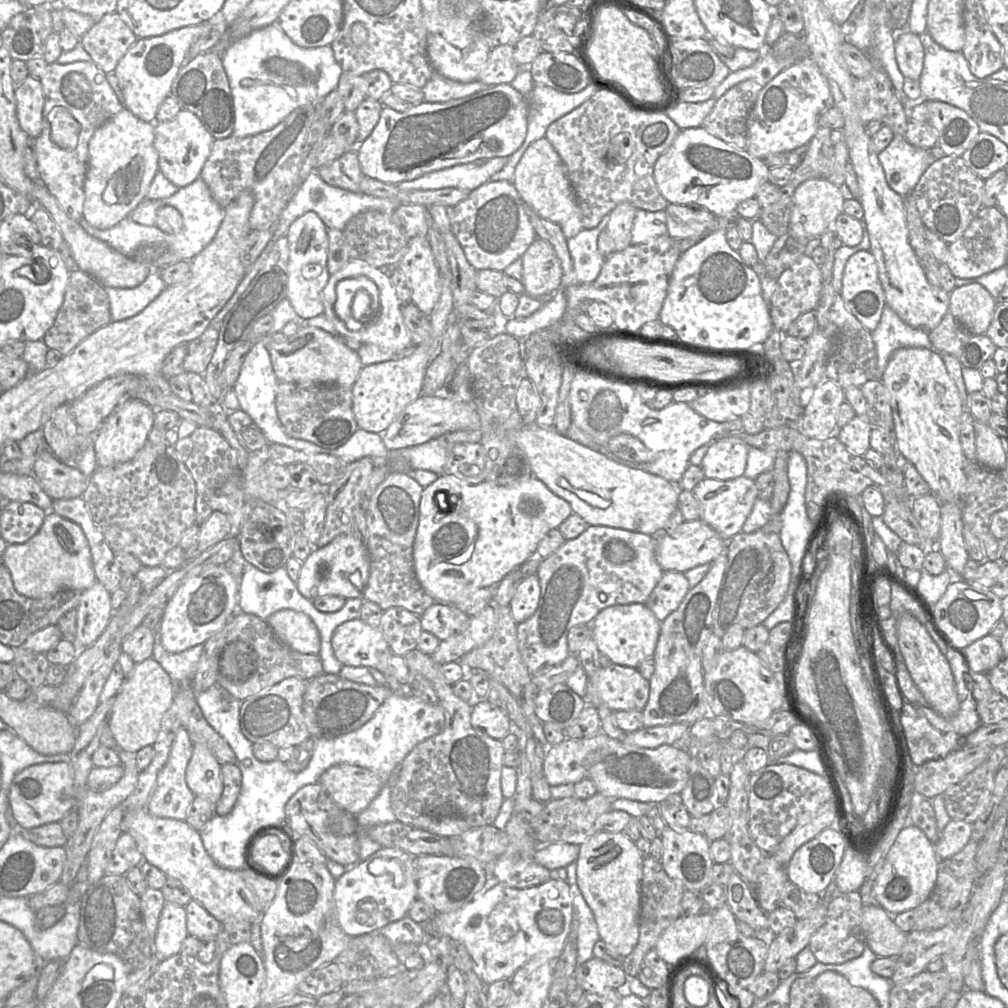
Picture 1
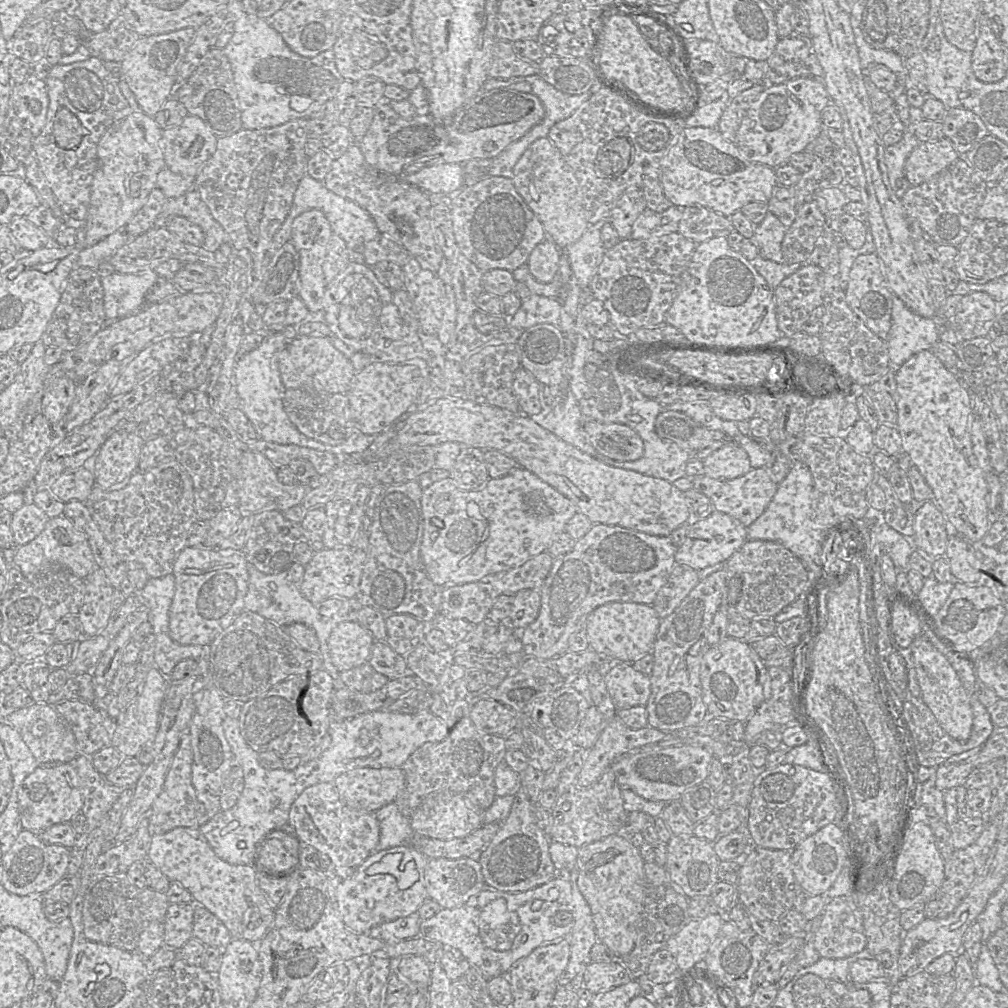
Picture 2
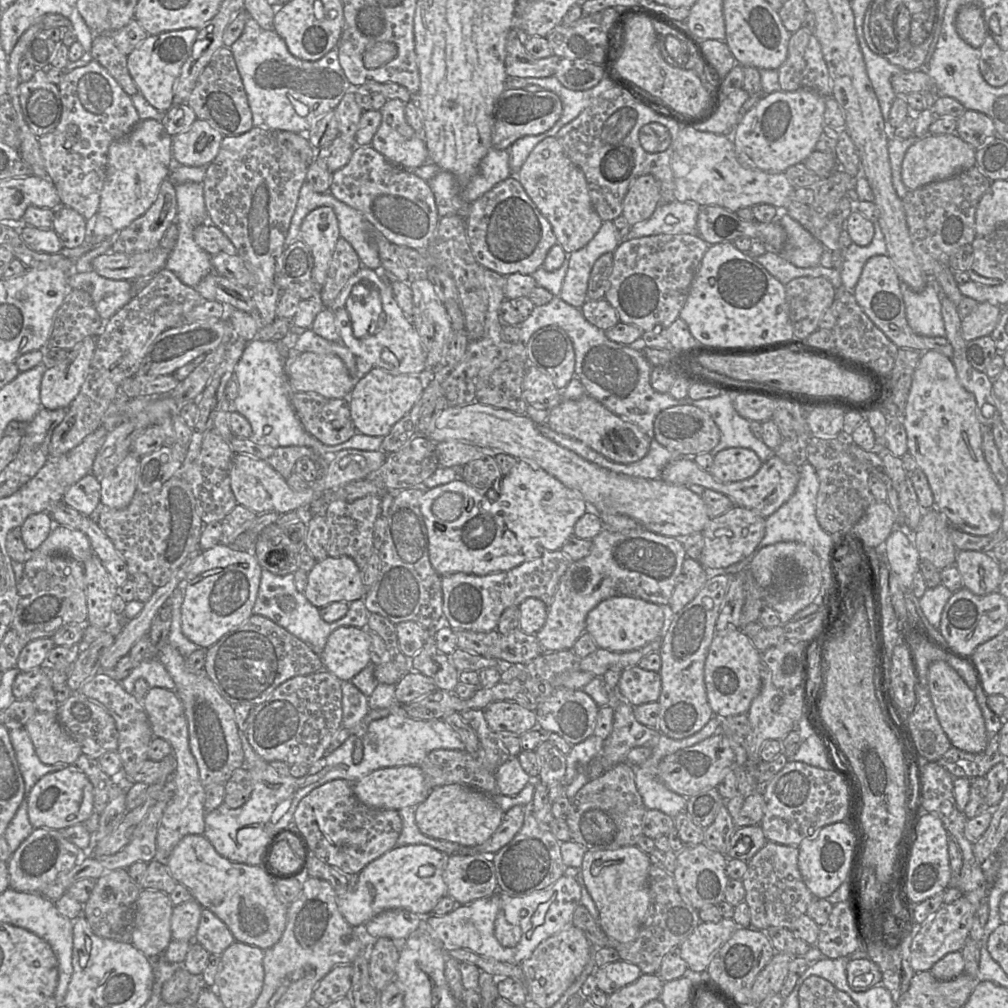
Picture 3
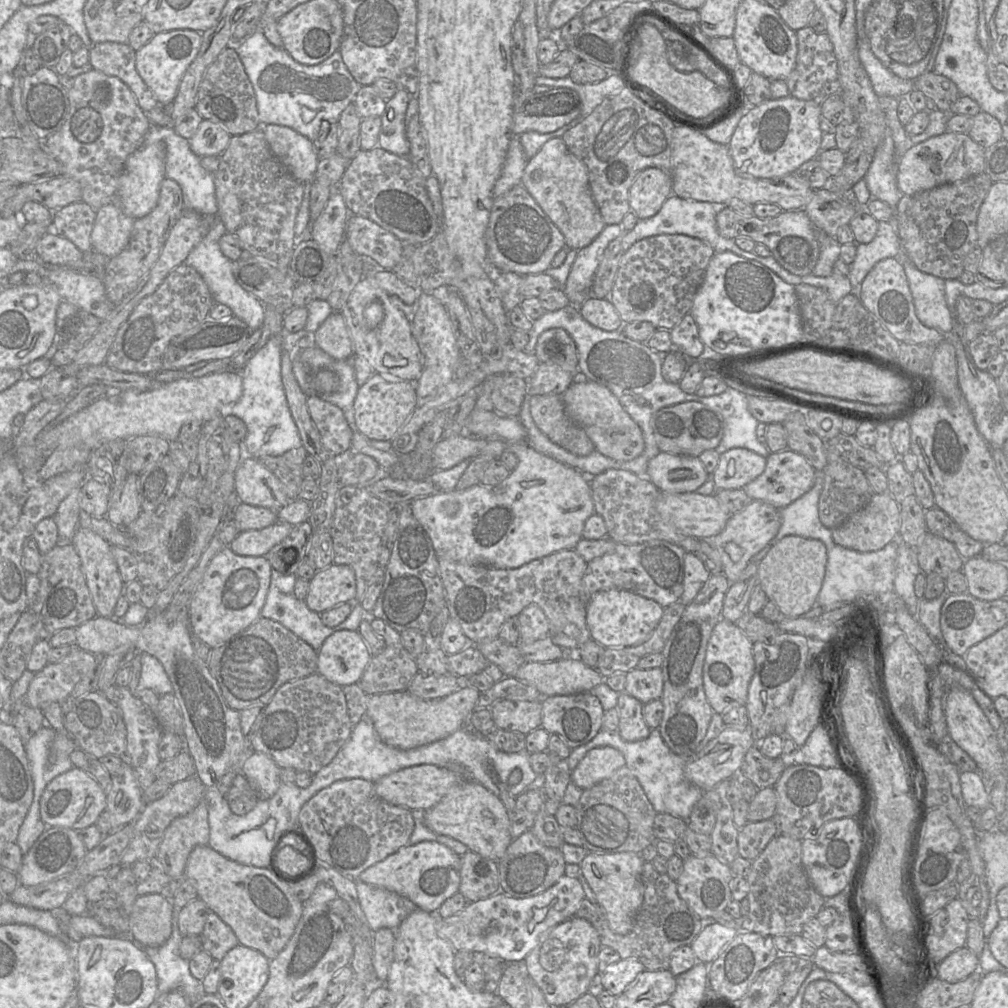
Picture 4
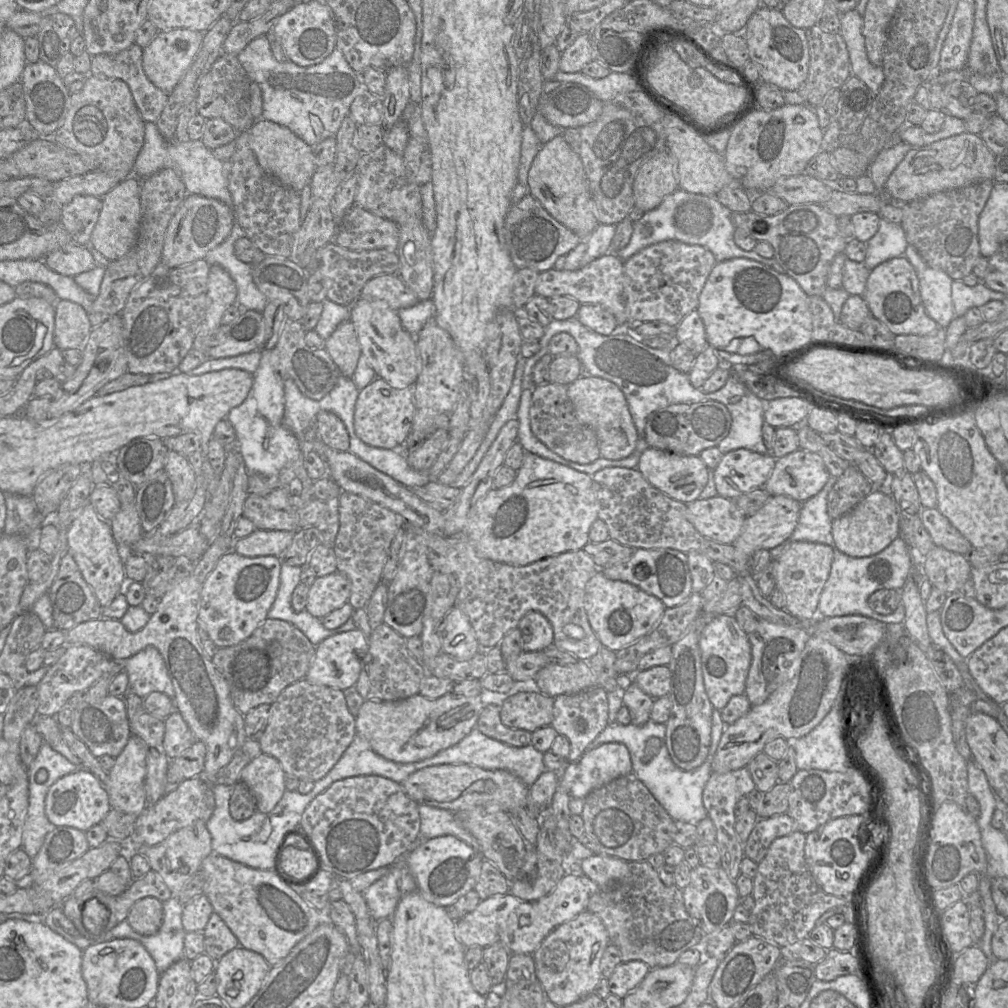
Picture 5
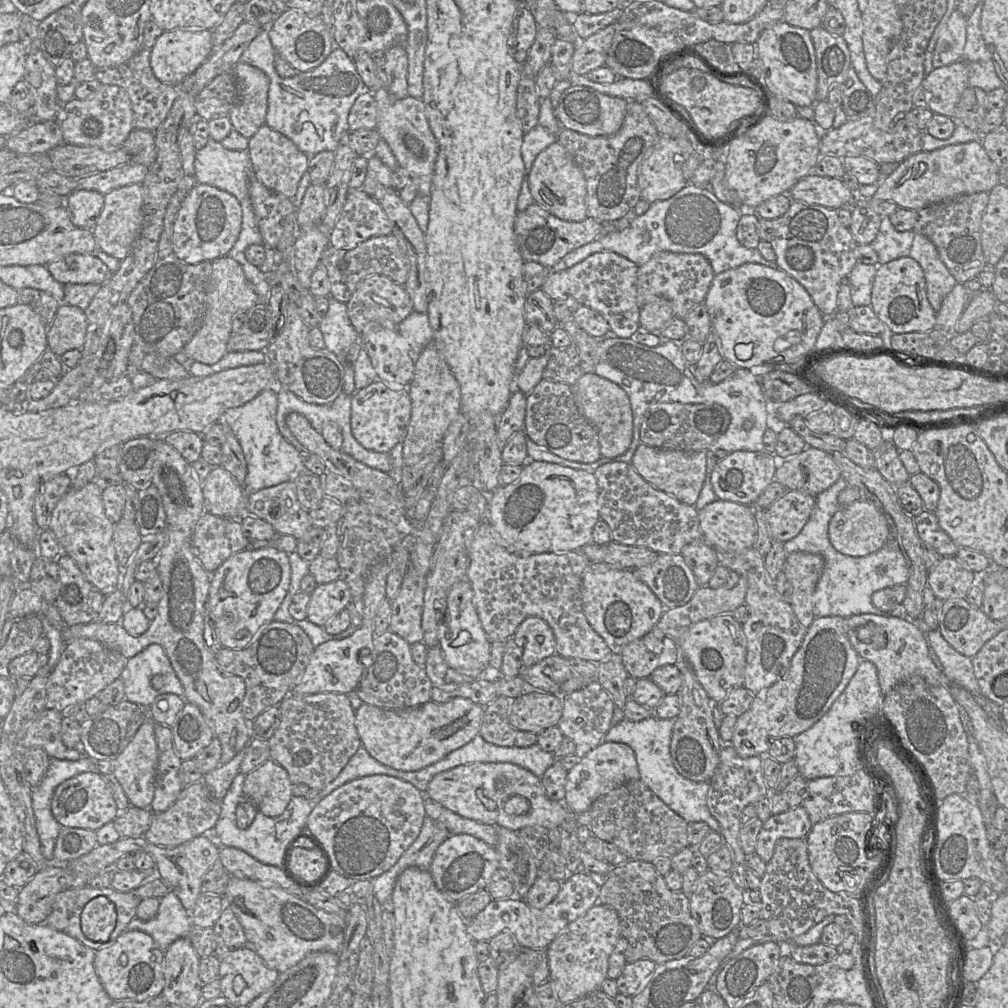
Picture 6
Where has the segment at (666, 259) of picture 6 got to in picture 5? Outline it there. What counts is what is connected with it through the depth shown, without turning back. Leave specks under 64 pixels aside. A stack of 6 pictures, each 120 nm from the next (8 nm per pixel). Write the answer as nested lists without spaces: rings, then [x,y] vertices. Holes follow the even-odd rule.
[[[676,240],[662,241],[635,253],[624,262],[624,299],[630,323],[663,321],[677,327],[686,315],[697,309],[700,293],[716,262],[713,253],[705,247]]]

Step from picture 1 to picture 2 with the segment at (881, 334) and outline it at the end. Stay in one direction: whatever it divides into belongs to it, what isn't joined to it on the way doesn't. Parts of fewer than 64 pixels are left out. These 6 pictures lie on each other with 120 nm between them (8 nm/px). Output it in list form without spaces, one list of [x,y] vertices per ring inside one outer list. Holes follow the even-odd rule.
[[[893,294],[892,325],[886,340],[892,369],[897,371],[914,354],[930,350],[938,341],[937,323],[915,314]]]

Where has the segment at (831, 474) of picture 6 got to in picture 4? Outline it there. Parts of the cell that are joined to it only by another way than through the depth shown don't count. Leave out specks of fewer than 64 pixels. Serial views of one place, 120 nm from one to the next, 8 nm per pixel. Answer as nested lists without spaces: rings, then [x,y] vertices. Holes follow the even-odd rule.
[[[787,448],[770,453],[764,472],[745,485],[743,490],[752,500],[763,500],[782,509],[807,493],[815,483],[815,476],[816,470],[809,461],[803,455]]]

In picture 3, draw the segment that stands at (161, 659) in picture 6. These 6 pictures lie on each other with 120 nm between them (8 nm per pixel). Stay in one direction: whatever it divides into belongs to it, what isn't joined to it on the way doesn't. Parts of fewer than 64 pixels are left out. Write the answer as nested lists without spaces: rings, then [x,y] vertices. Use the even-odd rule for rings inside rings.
[[[157,658],[143,659],[138,666],[133,667],[130,674],[120,683],[125,691],[133,694],[134,684],[139,678],[145,679],[150,687],[175,691],[175,683],[172,677]]]

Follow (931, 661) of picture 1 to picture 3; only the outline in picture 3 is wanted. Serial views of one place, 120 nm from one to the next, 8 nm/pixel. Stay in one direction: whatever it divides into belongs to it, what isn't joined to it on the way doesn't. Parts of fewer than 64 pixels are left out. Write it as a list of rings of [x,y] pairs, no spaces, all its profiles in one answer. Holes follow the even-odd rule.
[[[941,660],[929,665],[927,683],[936,716],[952,746],[969,753],[984,751],[989,738],[974,691],[949,664]]]

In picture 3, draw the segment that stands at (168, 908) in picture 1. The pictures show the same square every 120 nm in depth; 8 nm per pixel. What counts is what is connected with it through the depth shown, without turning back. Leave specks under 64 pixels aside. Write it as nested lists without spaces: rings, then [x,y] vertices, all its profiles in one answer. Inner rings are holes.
[[[194,899],[174,906],[171,917],[171,935],[174,940],[195,942],[202,909]]]

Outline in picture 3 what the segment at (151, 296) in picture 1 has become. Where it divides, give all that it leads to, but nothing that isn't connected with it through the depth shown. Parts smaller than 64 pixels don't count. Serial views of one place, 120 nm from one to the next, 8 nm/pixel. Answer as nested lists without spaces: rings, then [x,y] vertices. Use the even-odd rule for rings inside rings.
[[[94,270],[85,273],[69,273],[71,289],[84,290],[92,297],[99,316],[107,321],[133,298],[132,281],[110,280]]]

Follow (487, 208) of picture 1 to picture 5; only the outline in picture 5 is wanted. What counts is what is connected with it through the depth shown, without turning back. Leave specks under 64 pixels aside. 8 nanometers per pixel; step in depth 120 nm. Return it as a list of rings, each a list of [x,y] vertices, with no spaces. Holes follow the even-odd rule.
[[[531,194],[511,205],[505,219],[505,240],[517,269],[531,268],[538,273],[553,268],[555,261],[567,255],[582,239],[553,218]]]

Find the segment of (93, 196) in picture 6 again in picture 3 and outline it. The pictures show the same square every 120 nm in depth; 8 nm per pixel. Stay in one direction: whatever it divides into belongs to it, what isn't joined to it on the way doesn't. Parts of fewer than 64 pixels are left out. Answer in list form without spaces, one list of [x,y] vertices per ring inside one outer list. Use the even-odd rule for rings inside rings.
[[[60,206],[54,213],[52,229],[59,237],[63,248],[72,249],[85,241],[87,220],[72,208]]]

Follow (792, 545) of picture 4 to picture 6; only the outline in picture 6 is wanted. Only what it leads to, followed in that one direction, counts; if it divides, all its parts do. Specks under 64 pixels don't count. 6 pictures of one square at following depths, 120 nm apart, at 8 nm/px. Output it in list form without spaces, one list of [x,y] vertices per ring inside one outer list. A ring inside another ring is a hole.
[[[793,552],[785,560],[783,571],[793,587],[790,604],[805,628],[809,628],[815,619],[813,594],[824,566],[825,561],[821,555],[808,552]]]

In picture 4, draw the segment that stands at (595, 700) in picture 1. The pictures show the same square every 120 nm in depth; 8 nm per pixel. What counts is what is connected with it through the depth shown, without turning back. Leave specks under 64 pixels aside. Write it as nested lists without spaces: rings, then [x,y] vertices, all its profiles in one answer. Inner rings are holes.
[[[634,668],[625,674],[625,692],[643,704],[661,699],[663,693],[663,672],[659,668]]]

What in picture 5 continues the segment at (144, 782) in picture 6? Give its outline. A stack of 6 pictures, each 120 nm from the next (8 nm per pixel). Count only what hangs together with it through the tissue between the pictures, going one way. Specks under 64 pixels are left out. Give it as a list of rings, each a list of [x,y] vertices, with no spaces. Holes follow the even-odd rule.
[[[131,735],[109,771],[106,789],[111,809],[139,816],[148,805],[144,788],[146,754],[145,742]]]

